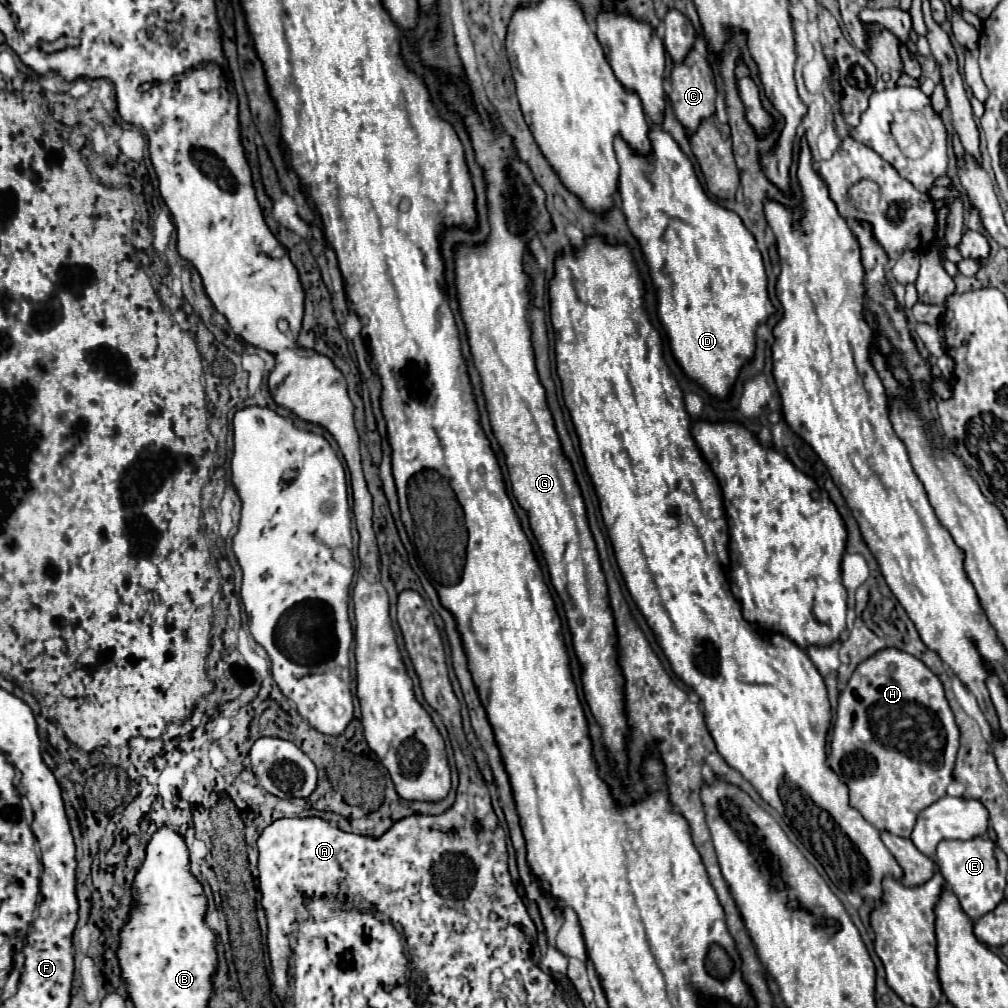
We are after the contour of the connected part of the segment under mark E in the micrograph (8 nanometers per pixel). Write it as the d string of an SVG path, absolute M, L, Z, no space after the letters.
M977 836L973 840L943 840L937 846L935 854L937 866L951 888L951 892L959 898L961 908L971 920L977 920L991 912L1003 898L1005 894L1001 892L999 886L999 870L997 870L997 860L995 860L995 844L989 838Z

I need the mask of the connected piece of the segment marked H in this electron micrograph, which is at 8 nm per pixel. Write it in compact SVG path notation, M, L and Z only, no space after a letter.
M885 648L857 666L839 696L829 766L849 786L851 806L857 808L867 822L879 830L909 838L917 814L947 794L945 790L953 780L957 748L959 728L947 704L943 684L921 660L897 648Z

